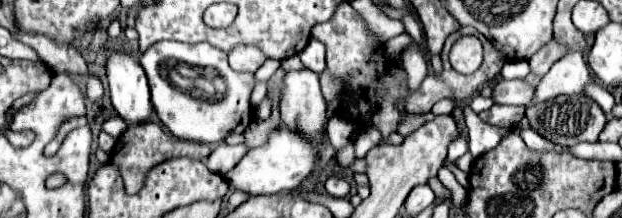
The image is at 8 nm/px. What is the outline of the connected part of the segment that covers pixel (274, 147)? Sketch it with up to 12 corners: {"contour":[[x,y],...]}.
{"contour":[[287,126],[225,174],[249,196],[297,188],[317,148]]}

